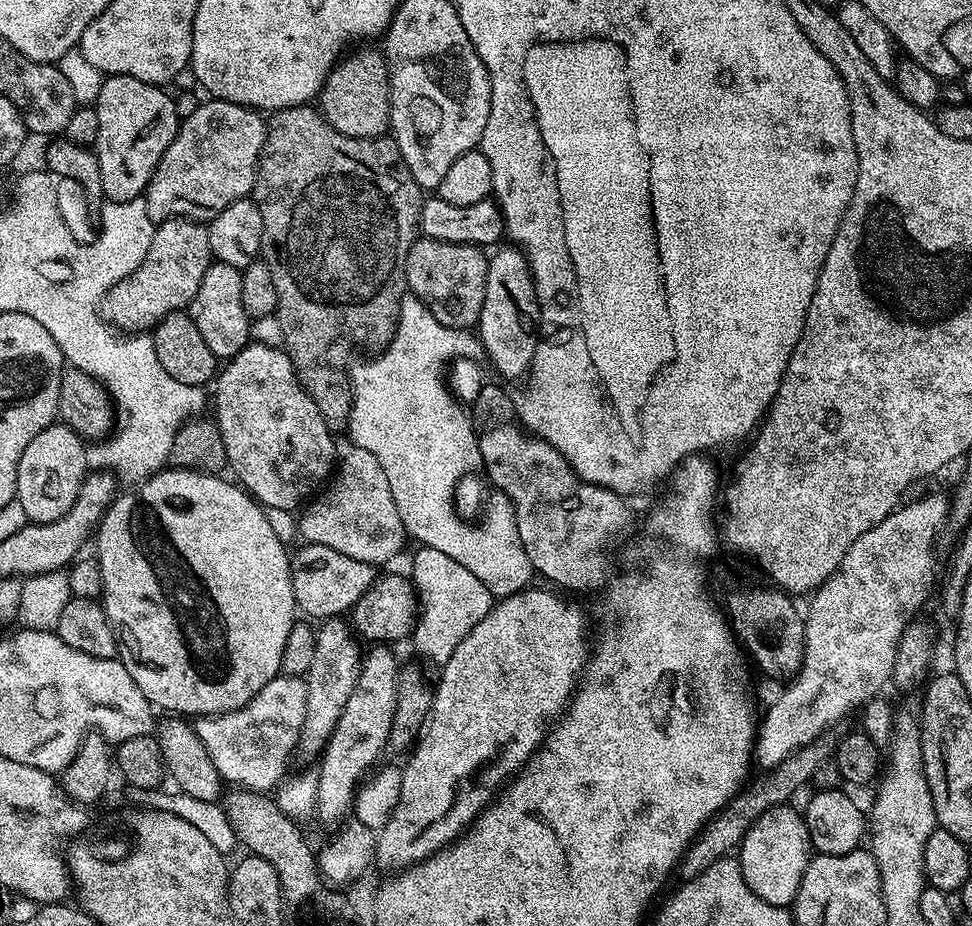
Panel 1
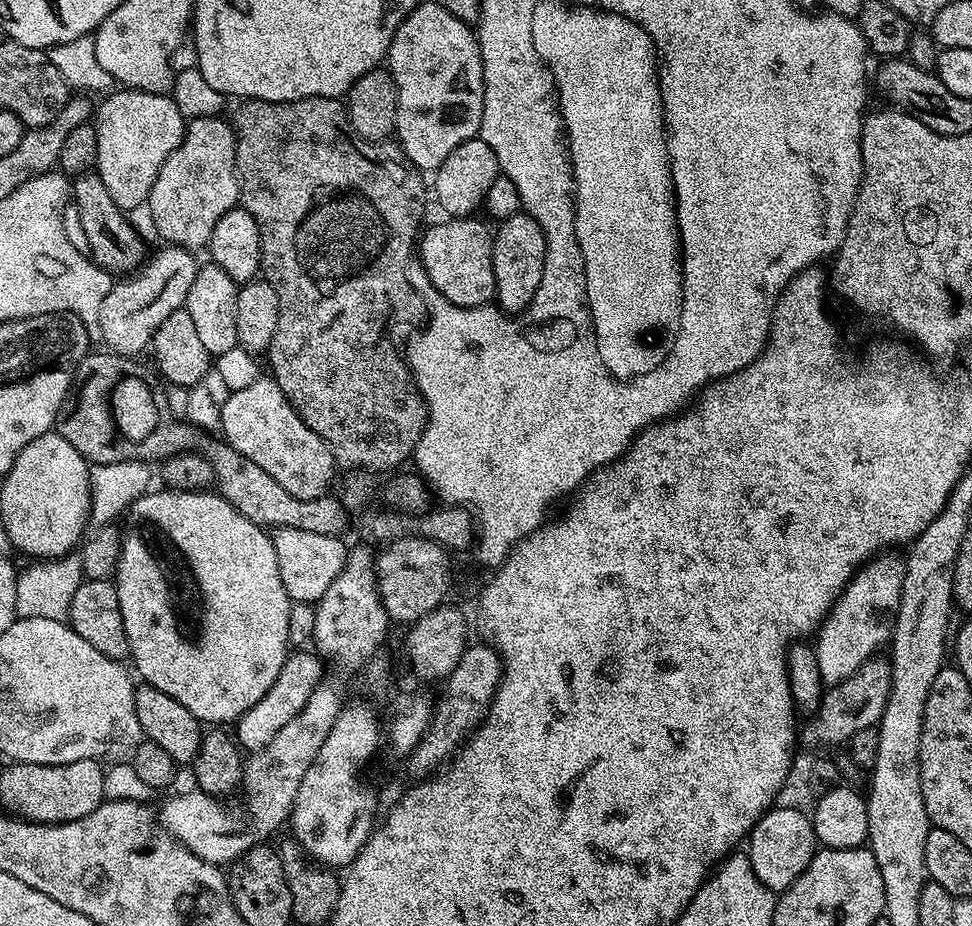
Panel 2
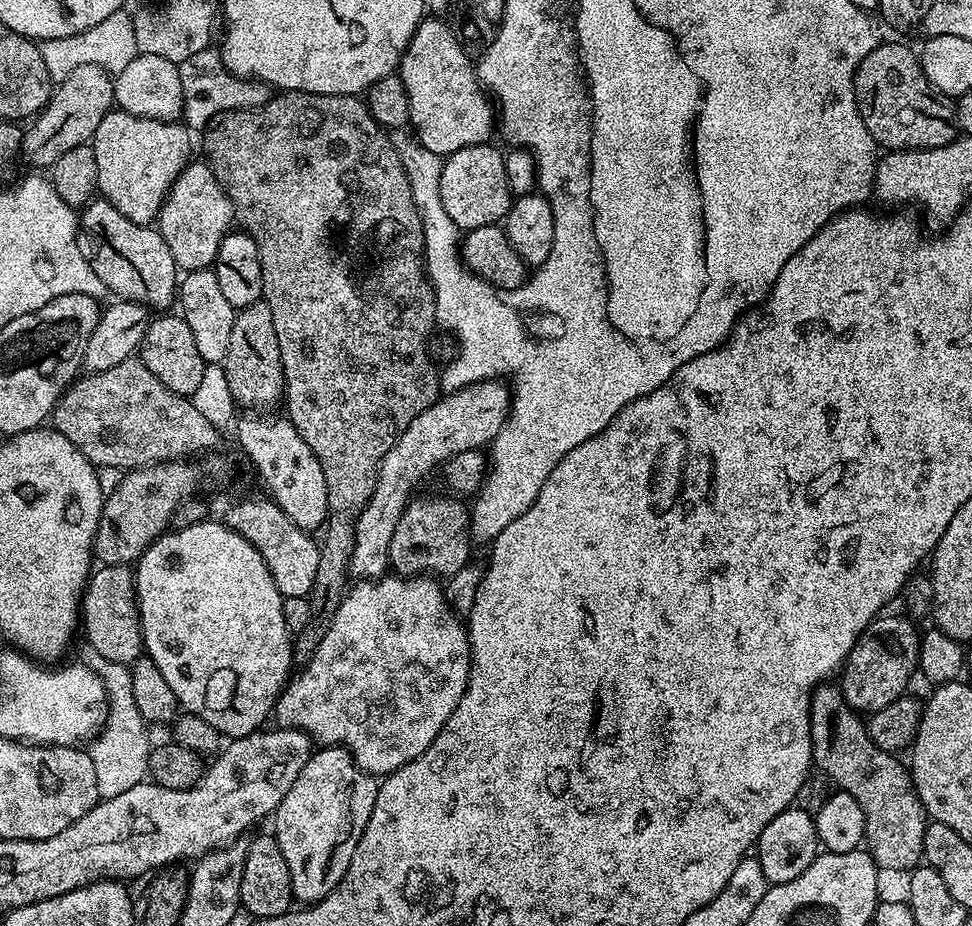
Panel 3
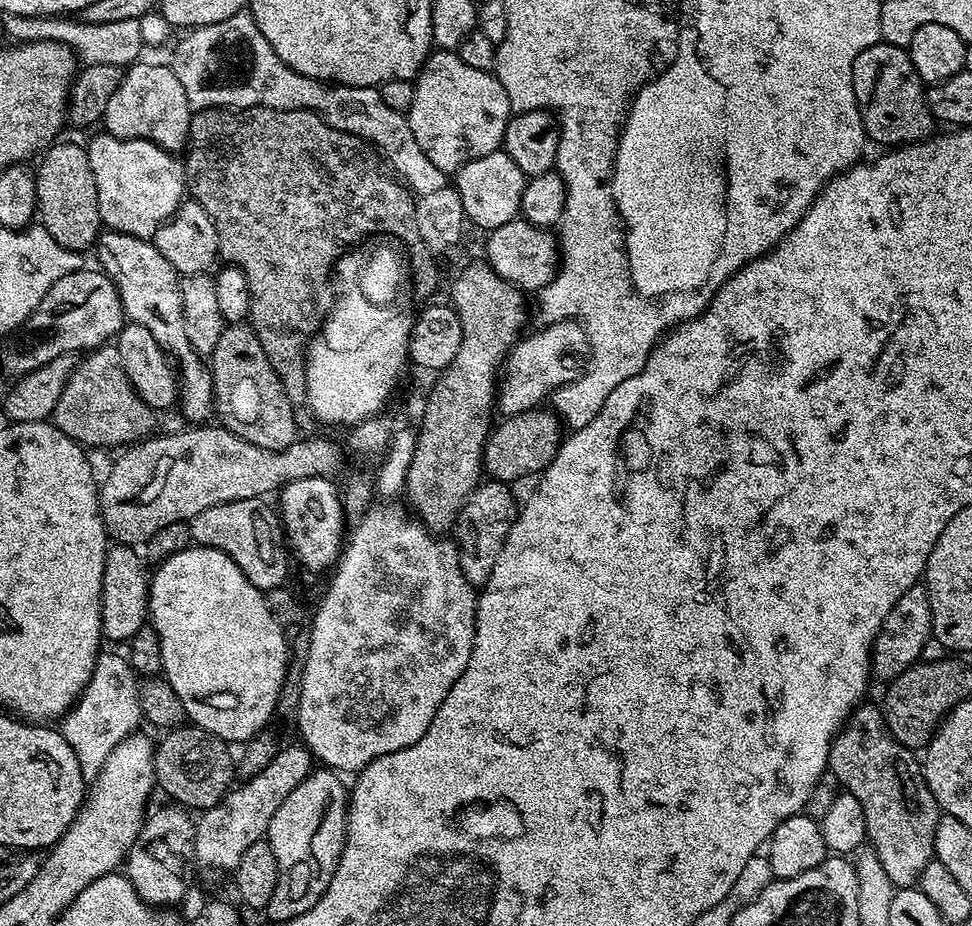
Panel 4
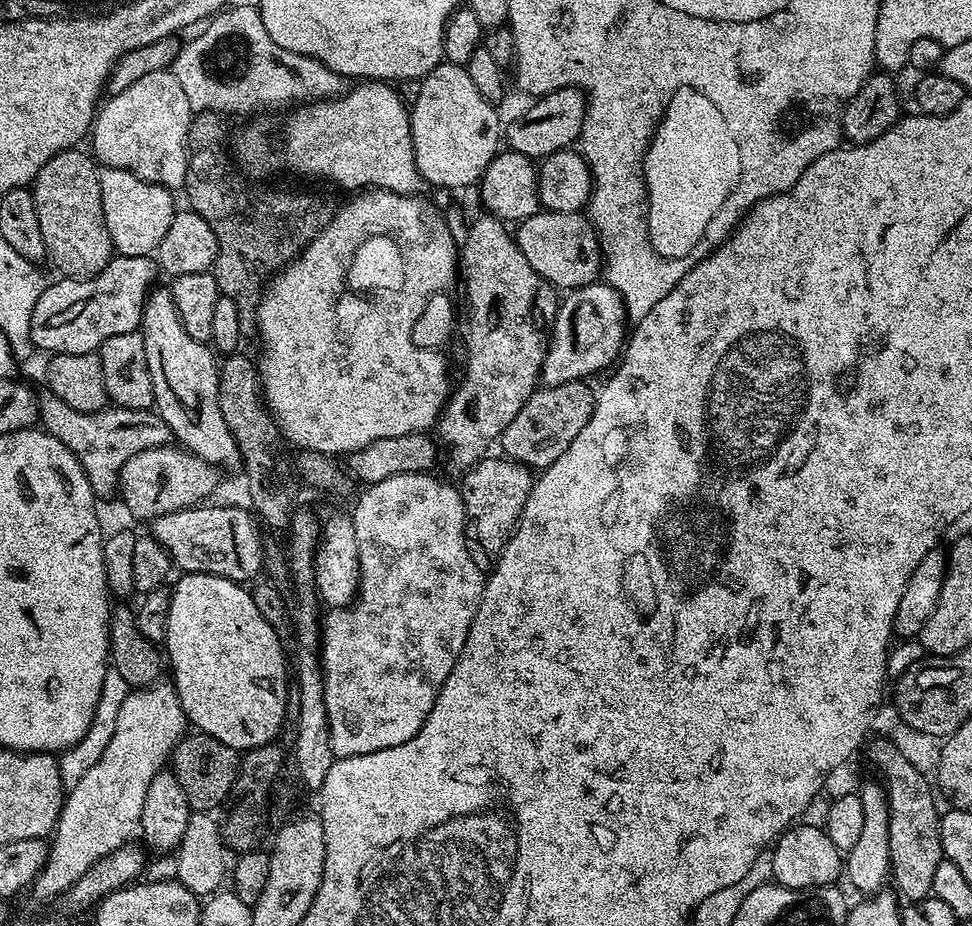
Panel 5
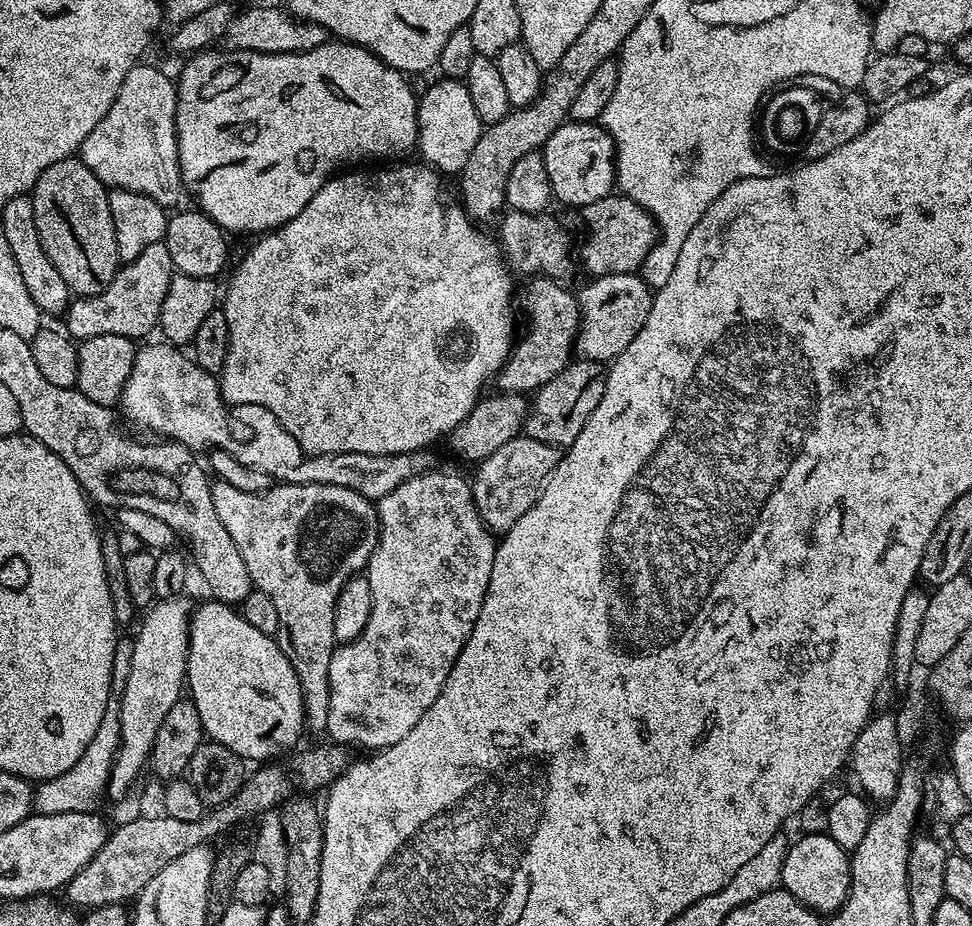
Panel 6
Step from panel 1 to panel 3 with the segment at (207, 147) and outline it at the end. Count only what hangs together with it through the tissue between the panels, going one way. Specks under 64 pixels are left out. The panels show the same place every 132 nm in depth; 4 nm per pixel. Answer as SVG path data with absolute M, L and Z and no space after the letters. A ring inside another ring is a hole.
M207 162L188 163L172 183L164 205L160 207L158 231L174 257L181 273L212 268L216 262L218 246L234 224L232 203L214 178Z

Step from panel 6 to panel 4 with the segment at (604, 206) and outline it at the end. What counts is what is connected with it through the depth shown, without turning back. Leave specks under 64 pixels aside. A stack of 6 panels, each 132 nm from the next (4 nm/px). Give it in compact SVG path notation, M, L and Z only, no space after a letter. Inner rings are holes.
M517 218L506 222L506 226L498 226L487 233L488 241L484 244L486 263L506 282L510 282L514 287L520 289L525 294L539 293L556 277L556 269L560 267L560 250L558 240L547 228L535 228L523 218Z

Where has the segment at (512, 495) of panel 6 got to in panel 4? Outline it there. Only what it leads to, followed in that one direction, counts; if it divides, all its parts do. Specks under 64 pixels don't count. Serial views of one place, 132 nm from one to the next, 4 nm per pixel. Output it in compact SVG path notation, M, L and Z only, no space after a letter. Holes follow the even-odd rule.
M493 479L477 484L456 519L454 543L460 549L460 565L466 574L466 582L474 586L482 586L490 578L490 570L494 570L494 562L506 542L506 534L510 534L517 518L518 500L516 504L508 488L511 487L507 483Z

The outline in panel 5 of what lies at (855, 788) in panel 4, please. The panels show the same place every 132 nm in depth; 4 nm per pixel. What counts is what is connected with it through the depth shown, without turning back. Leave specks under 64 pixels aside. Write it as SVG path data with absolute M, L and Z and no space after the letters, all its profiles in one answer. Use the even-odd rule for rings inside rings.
M876 740L870 744L867 745L868 760L884 775L882 783L888 793L891 883L896 883L895 891L905 901L927 900L932 895L938 862L944 859L940 837L942 812L941 809L936 809L936 800L932 797L933 785L930 780L928 785L927 778L916 769L914 761L907 760L900 753L898 745L891 744L888 740Z

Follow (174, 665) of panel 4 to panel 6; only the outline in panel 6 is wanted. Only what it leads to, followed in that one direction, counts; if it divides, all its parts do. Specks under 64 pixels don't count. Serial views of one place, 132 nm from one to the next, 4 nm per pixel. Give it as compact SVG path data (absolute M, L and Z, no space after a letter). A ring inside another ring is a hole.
M209 599L207 603L202 605L197 612L195 609L190 616L190 623L188 625L188 675L186 677L187 691L189 693L192 691L190 699L193 706L198 710L198 718L202 718L202 726L204 727L207 739L228 747L245 762L251 762L251 760L268 762L273 758L280 758L276 756L282 755L283 752L290 751L289 753L291 753L297 747L295 744L299 742L300 735L306 732L302 686L291 660L286 658L286 654L280 649L279 643L273 637L262 634L262 630L257 630L255 626L250 626L250 622L246 622L246 618L241 616L233 605L222 604L219 600L213 599Z

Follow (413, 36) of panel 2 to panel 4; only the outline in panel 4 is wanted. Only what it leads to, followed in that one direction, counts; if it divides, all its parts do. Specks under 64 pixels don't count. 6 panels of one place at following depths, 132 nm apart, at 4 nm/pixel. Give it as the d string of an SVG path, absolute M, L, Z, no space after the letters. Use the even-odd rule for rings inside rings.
M436 50L424 61L414 83L414 102L406 115L415 141L440 170L455 174L466 162L501 151L506 126L514 113L495 74L466 66L456 52Z

